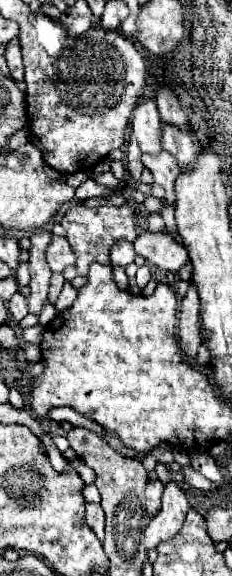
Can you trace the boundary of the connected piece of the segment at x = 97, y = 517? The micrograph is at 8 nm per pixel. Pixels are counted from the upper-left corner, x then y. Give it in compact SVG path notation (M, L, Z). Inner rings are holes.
M87 503L85 521L95 531L95 535L103 541L103 537L105 537L105 513L103 513L103 509L95 503Z

